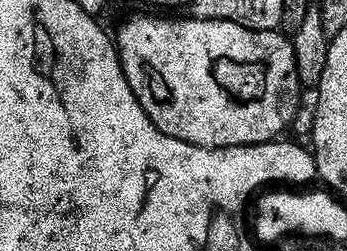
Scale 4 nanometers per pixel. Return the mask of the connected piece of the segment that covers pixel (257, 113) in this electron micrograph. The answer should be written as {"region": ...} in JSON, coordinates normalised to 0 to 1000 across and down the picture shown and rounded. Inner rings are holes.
{"region":[[[556,64],[499,88],[490,72],[375,72],[334,131],[340,231],[392,398],[438,494],[507,558],[602,598],[671,582],[758,582],[816,546],[870,422],[876,347],[847,219],[847,171],[801,120],[706,120],[692,96],[576,80]]]}

